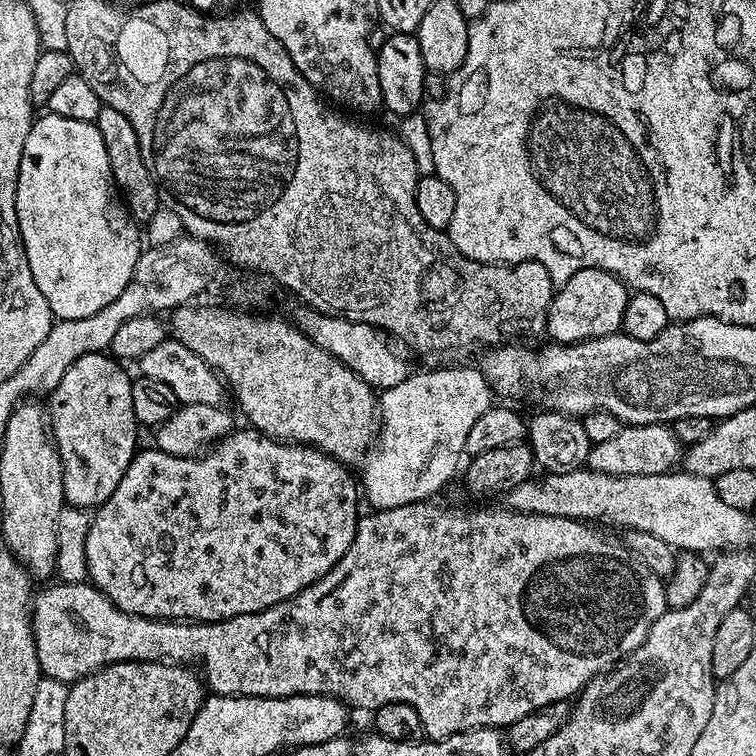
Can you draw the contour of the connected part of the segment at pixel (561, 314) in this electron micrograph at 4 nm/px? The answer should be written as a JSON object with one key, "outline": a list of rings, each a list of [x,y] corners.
{"outline":[[[601,268],[578,270],[553,291],[548,307],[547,335],[552,335],[549,337],[557,344],[576,344],[580,340],[617,335],[624,323],[629,295],[629,285],[613,272]]]}

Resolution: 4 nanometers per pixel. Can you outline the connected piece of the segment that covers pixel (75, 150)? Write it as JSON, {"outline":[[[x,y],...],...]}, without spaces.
{"outline":[[[43,115],[33,119],[30,134],[26,134],[26,146],[22,146],[16,191],[20,240],[26,250],[26,262],[30,262],[30,274],[34,274],[34,283],[42,290],[42,298],[46,298],[53,317],[90,318],[90,314],[98,314],[102,306],[110,306],[126,290],[142,251],[142,232],[114,191],[106,142],[102,142],[95,123]]]}

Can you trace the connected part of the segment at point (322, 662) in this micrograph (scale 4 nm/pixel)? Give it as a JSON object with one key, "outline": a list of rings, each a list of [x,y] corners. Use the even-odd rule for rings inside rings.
{"outline":[[[436,502],[381,508],[369,511],[369,516],[361,515],[356,521],[356,533],[354,542],[350,542],[350,550],[346,550],[346,554],[342,554],[337,564],[322,578],[318,578],[318,582],[266,610],[242,614],[229,620],[181,622],[126,614],[114,607],[110,598],[106,598],[106,594],[98,591],[91,582],[56,582],[53,588],[44,588],[41,592],[39,589],[32,597],[32,633],[41,673],[71,686],[99,668],[127,660],[159,660],[185,666],[204,664],[202,679],[217,696],[332,696],[335,700],[343,700],[353,709],[369,710],[381,708],[390,702],[406,702],[406,706],[414,706],[414,710],[418,710],[425,737],[434,741],[475,728],[503,729],[518,722],[518,718],[526,718],[541,708],[550,708],[554,702],[571,701],[596,676],[604,675],[634,650],[638,650],[650,626],[654,626],[654,622],[658,622],[668,608],[665,581],[655,576],[650,566],[643,564],[623,543],[616,541],[615,544],[607,540],[587,523],[561,516],[539,516],[511,510],[495,512],[492,508],[484,508],[481,512],[463,512],[460,508],[439,508],[432,503]]]}

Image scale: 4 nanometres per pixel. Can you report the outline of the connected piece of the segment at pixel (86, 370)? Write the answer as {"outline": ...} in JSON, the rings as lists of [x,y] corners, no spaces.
{"outline":[[[104,352],[86,354],[62,374],[62,382],[47,397],[46,415],[50,421],[50,431],[60,461],[62,462],[62,482],[64,498],[71,507],[95,510],[104,504],[118,490],[126,466],[138,451],[136,431],[138,425],[134,418],[134,402],[130,399],[133,377],[124,373],[125,365]]]}

